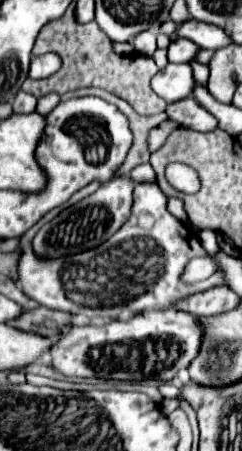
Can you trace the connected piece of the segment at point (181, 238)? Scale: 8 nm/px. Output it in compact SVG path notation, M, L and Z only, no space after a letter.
M140 182L136 184L136 190L134 190L134 206L132 206L130 220L102 246L80 252L80 254L72 254L66 258L40 258L34 254L32 246L28 246L28 250L24 250L18 260L18 282L20 282L22 292L30 300L36 300L38 304L52 308L52 310L84 314L88 318L102 316L102 314L114 318L120 310L126 310L126 308L132 312L144 312L152 308L170 308L180 298L224 284L222 274L214 274L208 280L196 282L196 284L184 284L180 280L186 264L194 256L204 256L206 252L200 240L196 238L196 234L184 222L174 218L168 212L166 204L168 204L168 196L158 188L158 184Z

